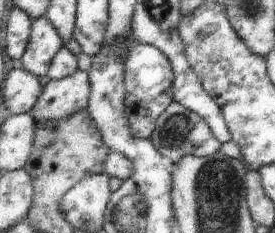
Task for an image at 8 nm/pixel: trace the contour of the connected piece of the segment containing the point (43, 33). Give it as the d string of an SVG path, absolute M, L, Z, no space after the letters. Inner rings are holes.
M45 16L32 20L28 45L19 59L18 66L33 76L44 77L48 74L53 57L63 46L60 34Z

